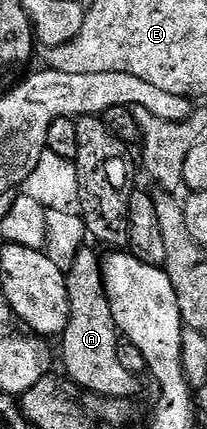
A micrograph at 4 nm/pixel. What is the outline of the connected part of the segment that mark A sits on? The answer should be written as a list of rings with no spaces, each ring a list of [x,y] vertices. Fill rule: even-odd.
[[[83,245],[69,269],[65,270],[70,318],[67,319],[66,329],[60,334],[62,361],[66,364],[67,375],[80,388],[99,393],[102,399],[122,399],[127,396],[126,389],[133,387],[136,377],[120,365],[120,334],[118,324],[114,322],[110,300],[106,298],[102,261],[89,247]]]

